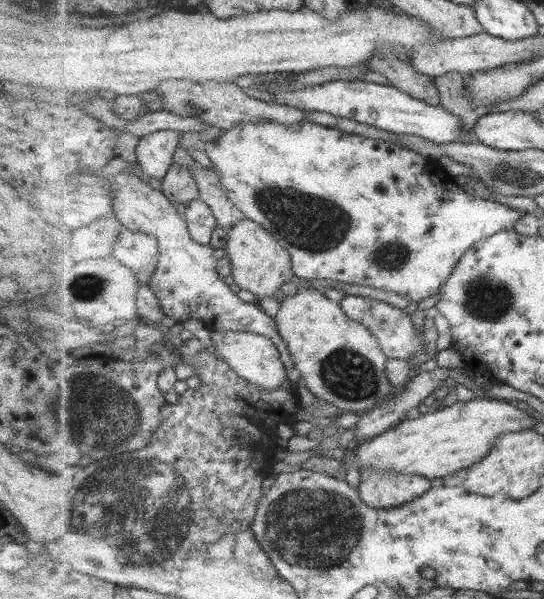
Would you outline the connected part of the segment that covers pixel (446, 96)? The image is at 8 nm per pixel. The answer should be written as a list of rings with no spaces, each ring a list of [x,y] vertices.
[[[449,71],[445,75],[434,77],[434,86],[439,94],[439,105],[447,113],[458,117],[461,125],[461,137],[457,139],[463,145],[472,143],[473,132],[482,114],[475,111],[469,103],[464,87],[463,75],[457,71]]]

